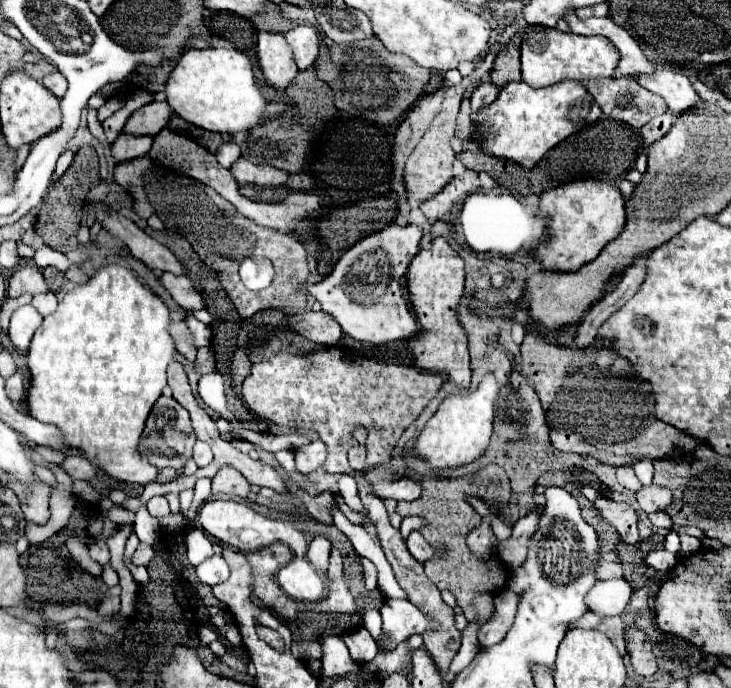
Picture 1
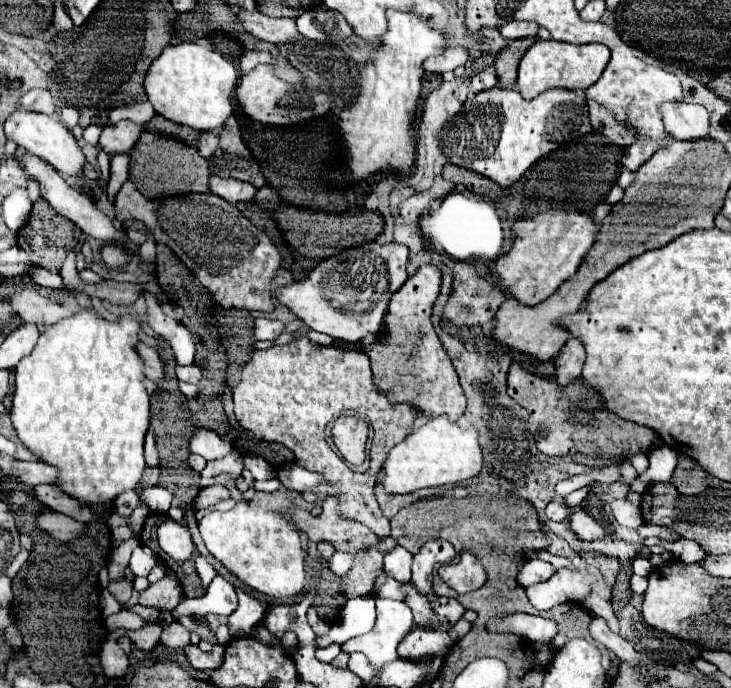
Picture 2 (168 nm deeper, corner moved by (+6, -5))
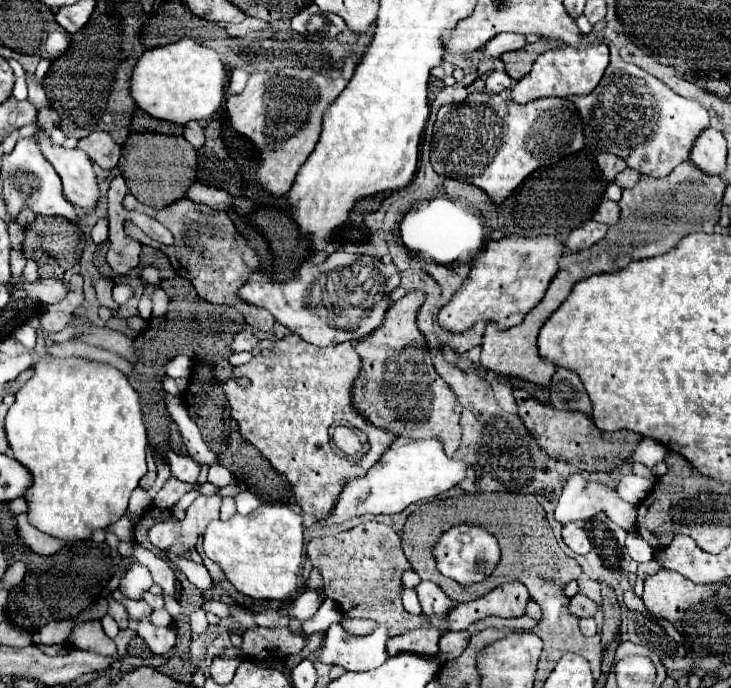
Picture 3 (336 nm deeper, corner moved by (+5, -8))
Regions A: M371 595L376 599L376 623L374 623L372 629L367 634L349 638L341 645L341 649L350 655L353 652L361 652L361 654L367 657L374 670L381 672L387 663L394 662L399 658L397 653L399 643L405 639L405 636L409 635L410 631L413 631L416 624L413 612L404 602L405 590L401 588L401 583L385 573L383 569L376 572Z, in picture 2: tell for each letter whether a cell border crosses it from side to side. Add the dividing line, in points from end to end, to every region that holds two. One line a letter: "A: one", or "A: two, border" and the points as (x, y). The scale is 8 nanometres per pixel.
A: two, border (376, 600), (379, 597), (385, 597), (403, 601)

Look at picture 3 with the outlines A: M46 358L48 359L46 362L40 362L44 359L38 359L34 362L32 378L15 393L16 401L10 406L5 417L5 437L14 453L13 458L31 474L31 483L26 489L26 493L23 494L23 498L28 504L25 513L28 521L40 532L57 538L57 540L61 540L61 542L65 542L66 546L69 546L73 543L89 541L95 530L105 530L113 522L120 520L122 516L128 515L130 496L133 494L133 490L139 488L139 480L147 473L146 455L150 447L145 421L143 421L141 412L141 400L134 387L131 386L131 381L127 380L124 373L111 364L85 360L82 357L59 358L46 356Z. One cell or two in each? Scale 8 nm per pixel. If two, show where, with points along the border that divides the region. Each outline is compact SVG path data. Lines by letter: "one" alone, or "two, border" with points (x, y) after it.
A: one

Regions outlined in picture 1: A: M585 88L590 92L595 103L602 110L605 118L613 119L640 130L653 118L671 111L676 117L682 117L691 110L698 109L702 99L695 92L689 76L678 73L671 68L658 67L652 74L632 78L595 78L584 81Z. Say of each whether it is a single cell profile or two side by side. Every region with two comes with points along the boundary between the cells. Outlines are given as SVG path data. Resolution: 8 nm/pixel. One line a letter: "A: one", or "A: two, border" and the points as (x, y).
A: two, border (636, 79), (640, 85), (656, 93), (664, 101), (668, 110)

